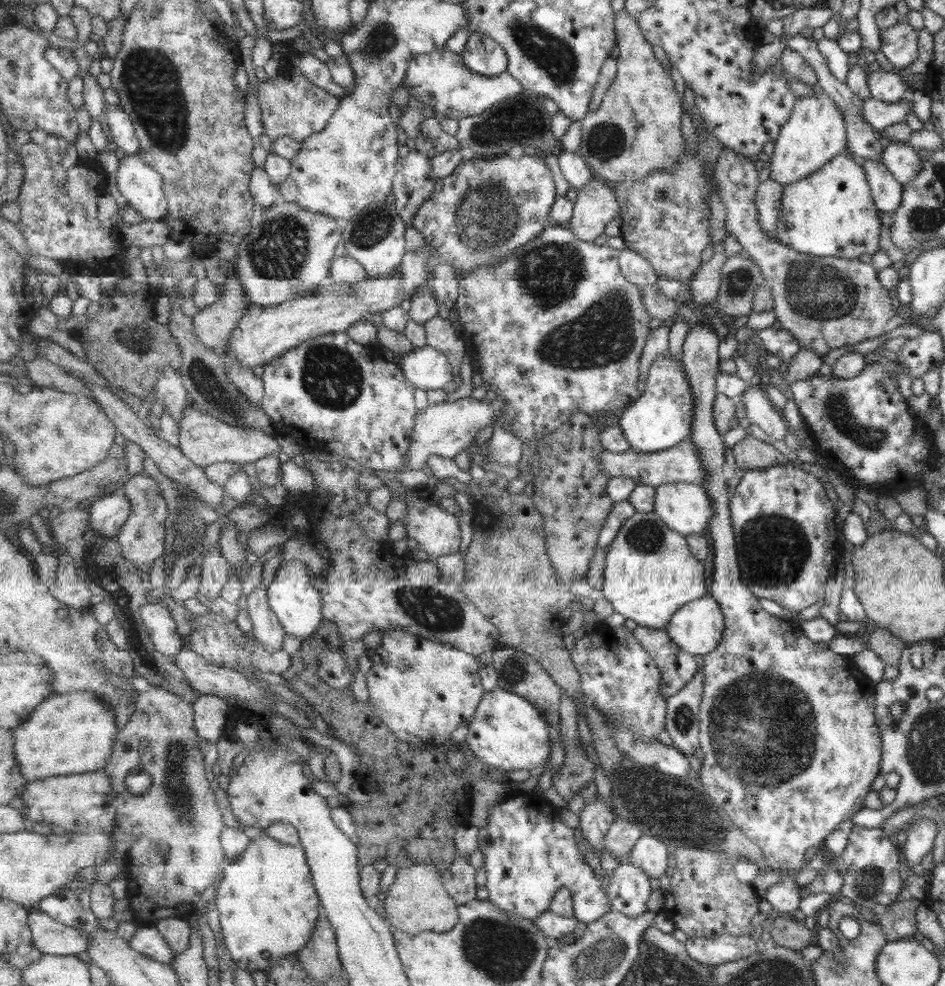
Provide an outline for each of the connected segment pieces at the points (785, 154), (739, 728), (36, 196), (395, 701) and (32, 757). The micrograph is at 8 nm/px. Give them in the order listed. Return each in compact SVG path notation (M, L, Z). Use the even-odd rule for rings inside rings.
M820 89L816 94L801 96L796 99L790 115L781 125L773 143L773 152L766 166L769 170L768 178L783 187L807 177L831 158L844 152L846 130L842 114L831 98Z
M696 321L695 325L688 329L685 341L682 347L682 361L688 374L689 390L692 390L692 432L689 440L693 447L697 447L699 459L702 467L706 472L704 481L700 484L704 487L705 492L712 502L712 517L708 522L706 537L708 539L710 550L713 551L713 574L711 576L711 585L709 586L709 596L718 602L720 610L724 615L723 636L720 638L719 645L711 653L702 657L701 675L703 675L703 690L698 706L698 750L703 753L703 766L699 770L699 778L701 784L705 788L707 797L715 803L727 816L729 820L751 841L753 841L761 851L764 861L769 869L790 874L793 870L803 867L803 854L807 848L815 848L819 844L823 844L824 838L829 832L835 830L843 820L850 819L855 812L863 808L862 802L868 792L871 790L873 779L879 774L880 767L880 735L879 728L874 718L874 700L875 700L875 683L868 680L855 667L851 658L843 655L834 654L829 650L826 643L813 642L809 640L803 631L795 625L791 625L783 618L777 618L769 615L763 609L751 594L751 591L741 584L739 567L736 561L736 552L734 549L734 536L731 528L729 516L729 491L723 482L721 475L721 464L723 464L724 450L720 434L716 431L712 421L712 402L714 395L717 393L716 375L718 372L717 358L717 334L707 327L705 323Z
M35 142L25 143L19 150L24 166L25 182L19 198L15 201L21 214L17 225L23 232L32 256L55 260L83 260L89 268L97 270L99 260L113 258L117 249L123 249L117 231L109 232L99 220L97 198L105 196L108 174L94 159L80 158L69 169L67 184L57 188L53 182L51 160L45 148Z
M386 630L382 634L382 643L377 649L374 664L369 673L365 674L370 698L368 704L375 716L379 716L393 734L407 732L418 736L424 744L445 744L457 728L474 718L480 702L487 694L480 678L478 661L473 654L458 650L449 644L435 642L406 630Z
M92 691L55 694L49 700L43 701L27 718L27 722L13 729L14 751L24 778L31 783L36 779L83 774L104 769L113 757L114 744L119 735L114 706L115 703L103 701Z

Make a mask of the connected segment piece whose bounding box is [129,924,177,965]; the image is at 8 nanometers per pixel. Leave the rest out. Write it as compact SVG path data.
M155 924L138 925L138 930L131 937L129 944L133 950L138 950L141 954L146 954L169 965L173 964L177 956Z

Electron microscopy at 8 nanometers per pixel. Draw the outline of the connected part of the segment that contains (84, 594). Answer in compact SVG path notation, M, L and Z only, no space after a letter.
M62 551L59 555L59 570L55 584L50 586L52 595L69 606L77 607L91 605L92 590L85 585L79 577L78 567L71 555Z

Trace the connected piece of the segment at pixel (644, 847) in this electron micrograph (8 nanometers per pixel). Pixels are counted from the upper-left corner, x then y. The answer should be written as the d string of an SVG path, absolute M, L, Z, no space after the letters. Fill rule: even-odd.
M646 832L632 848L628 862L645 870L651 878L658 879L672 868L669 855L667 846Z

